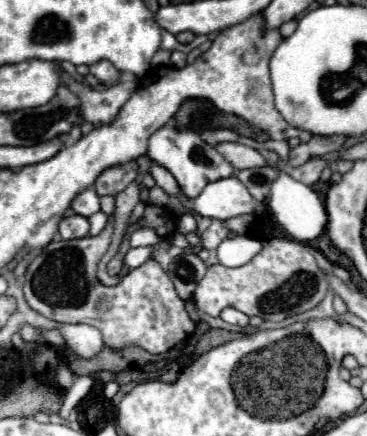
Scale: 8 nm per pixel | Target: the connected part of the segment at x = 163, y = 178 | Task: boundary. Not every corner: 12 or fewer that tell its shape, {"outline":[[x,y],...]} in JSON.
{"outline":[[152,161],[150,173],[168,195],[178,195],[178,183],[166,167]]}

